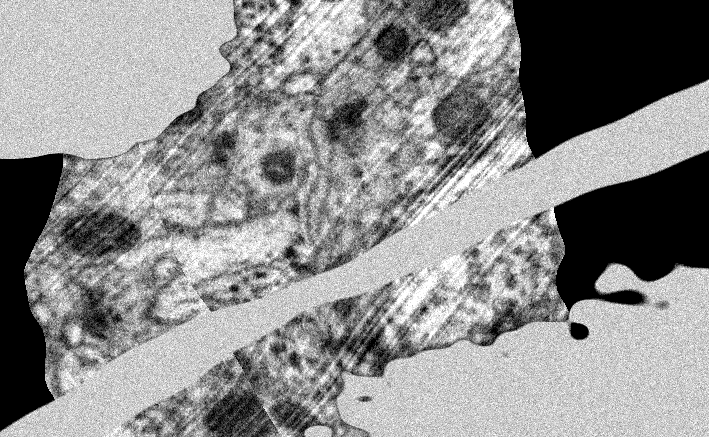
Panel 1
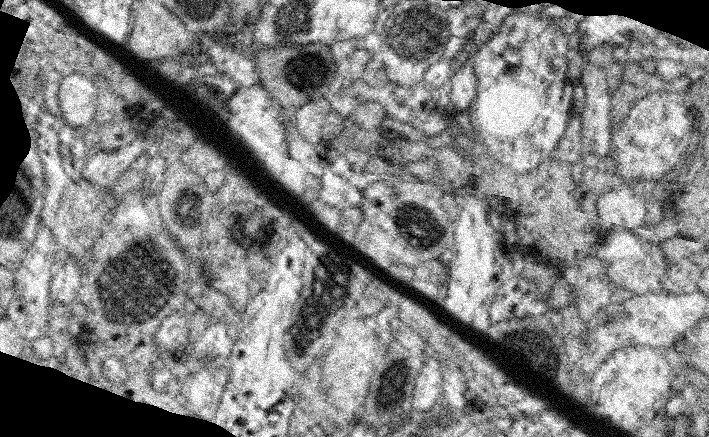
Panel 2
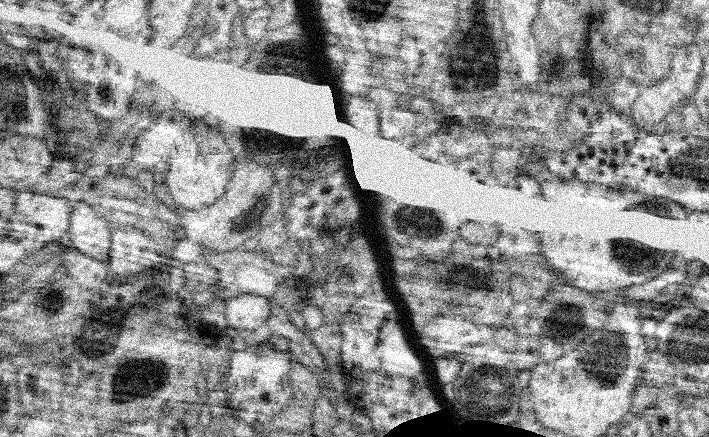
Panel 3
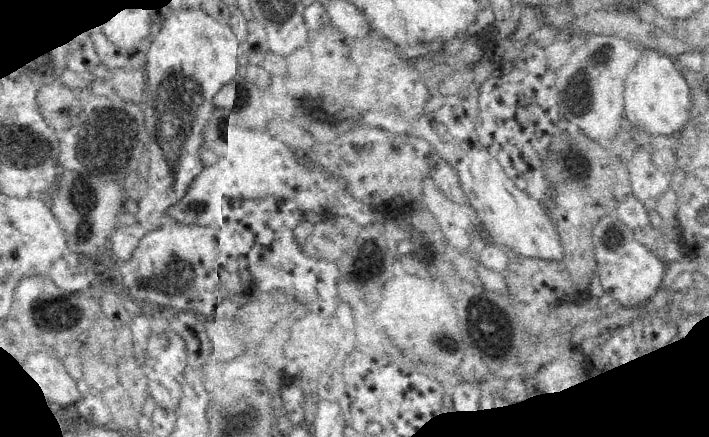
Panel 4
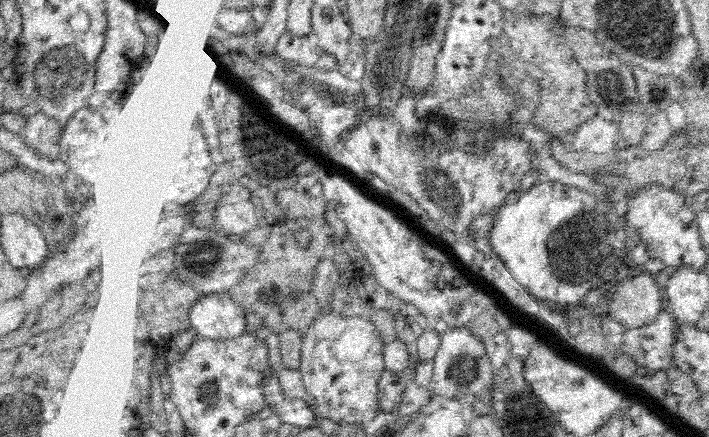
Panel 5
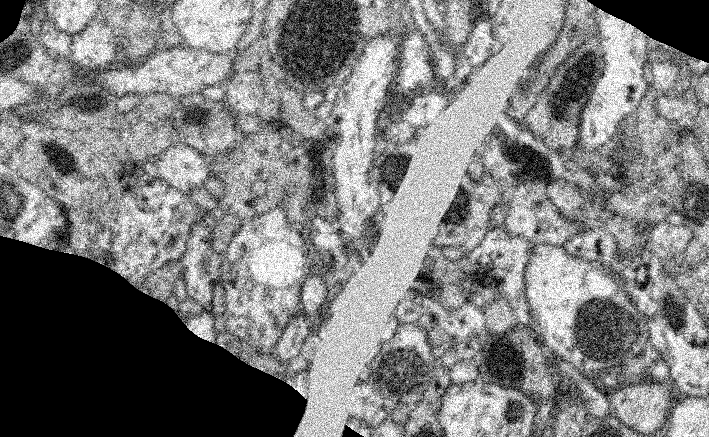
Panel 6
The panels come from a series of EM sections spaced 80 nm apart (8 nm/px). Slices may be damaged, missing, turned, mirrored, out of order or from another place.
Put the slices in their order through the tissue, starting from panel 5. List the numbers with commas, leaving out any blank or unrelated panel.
5, 6, 2, 3, 1, 4

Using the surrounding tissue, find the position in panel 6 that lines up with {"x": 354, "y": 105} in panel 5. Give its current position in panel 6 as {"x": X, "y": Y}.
{"x": 453, "y": 78}

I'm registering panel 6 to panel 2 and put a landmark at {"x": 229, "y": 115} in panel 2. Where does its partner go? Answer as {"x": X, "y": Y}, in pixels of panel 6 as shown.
{"x": 572, "y": 324}

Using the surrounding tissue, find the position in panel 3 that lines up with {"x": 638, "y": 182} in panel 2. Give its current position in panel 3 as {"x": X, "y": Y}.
{"x": 255, "y": 338}

